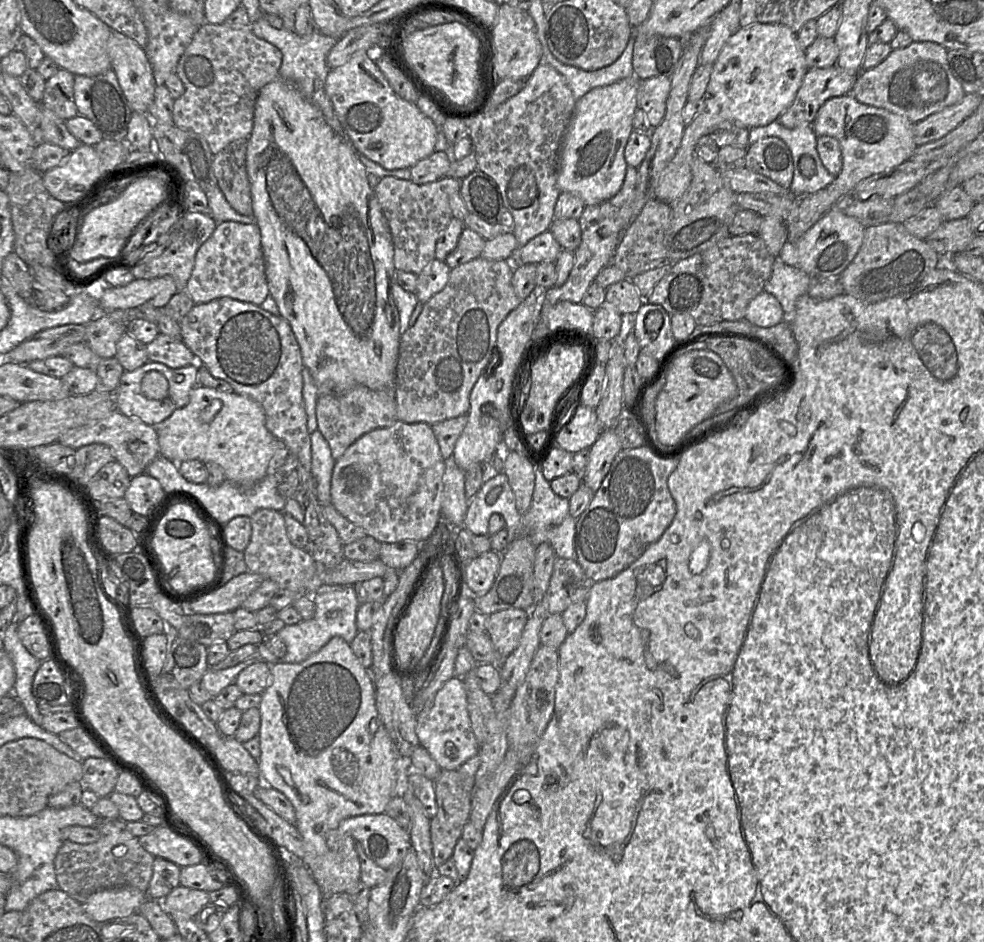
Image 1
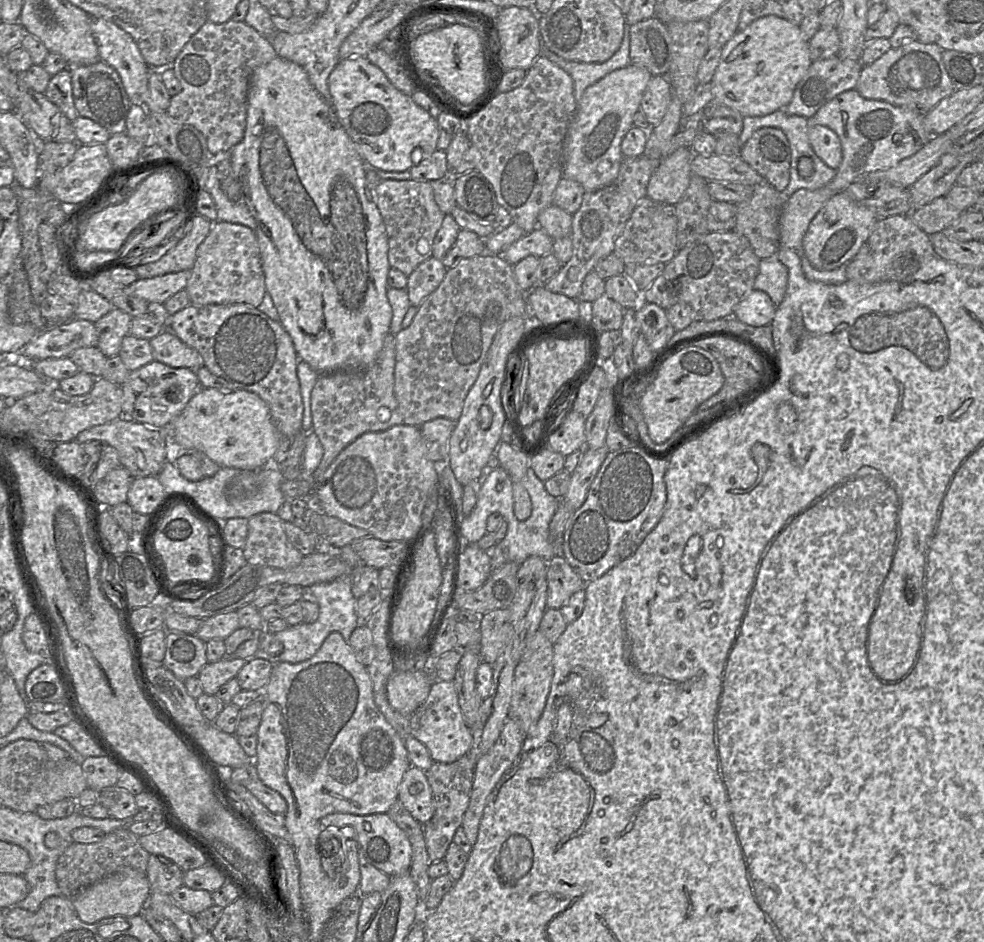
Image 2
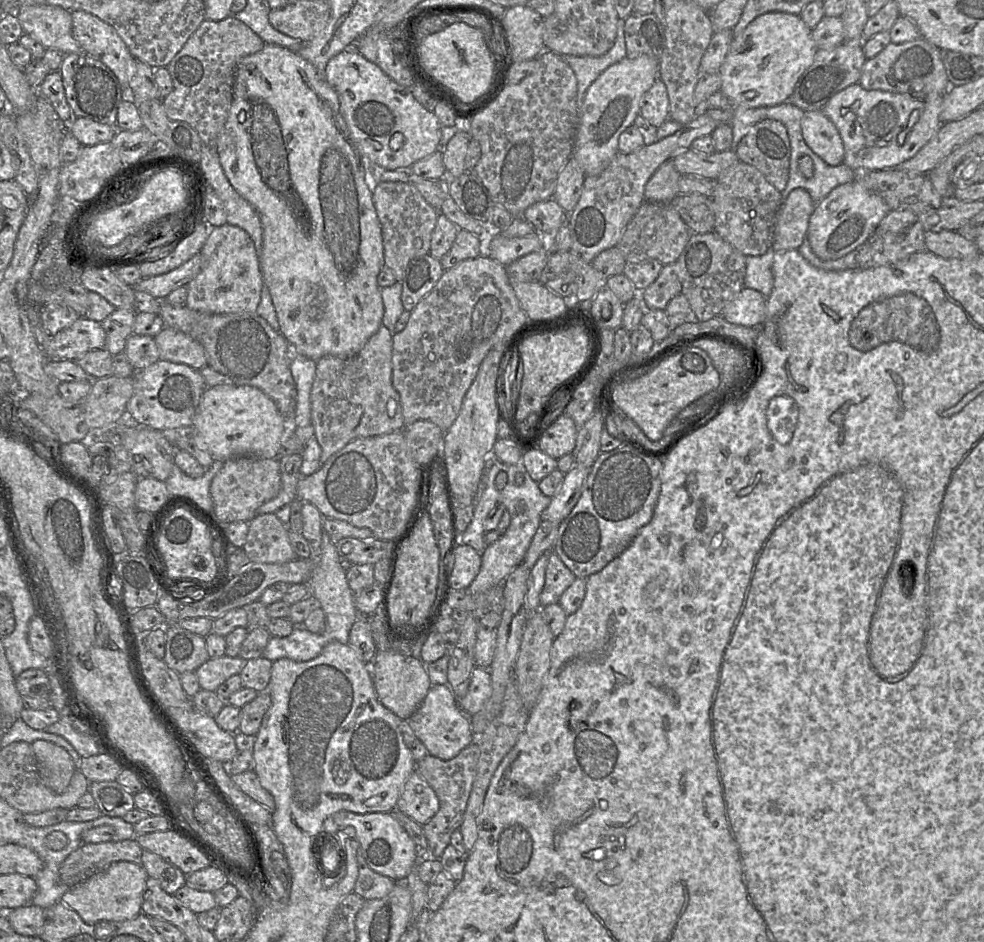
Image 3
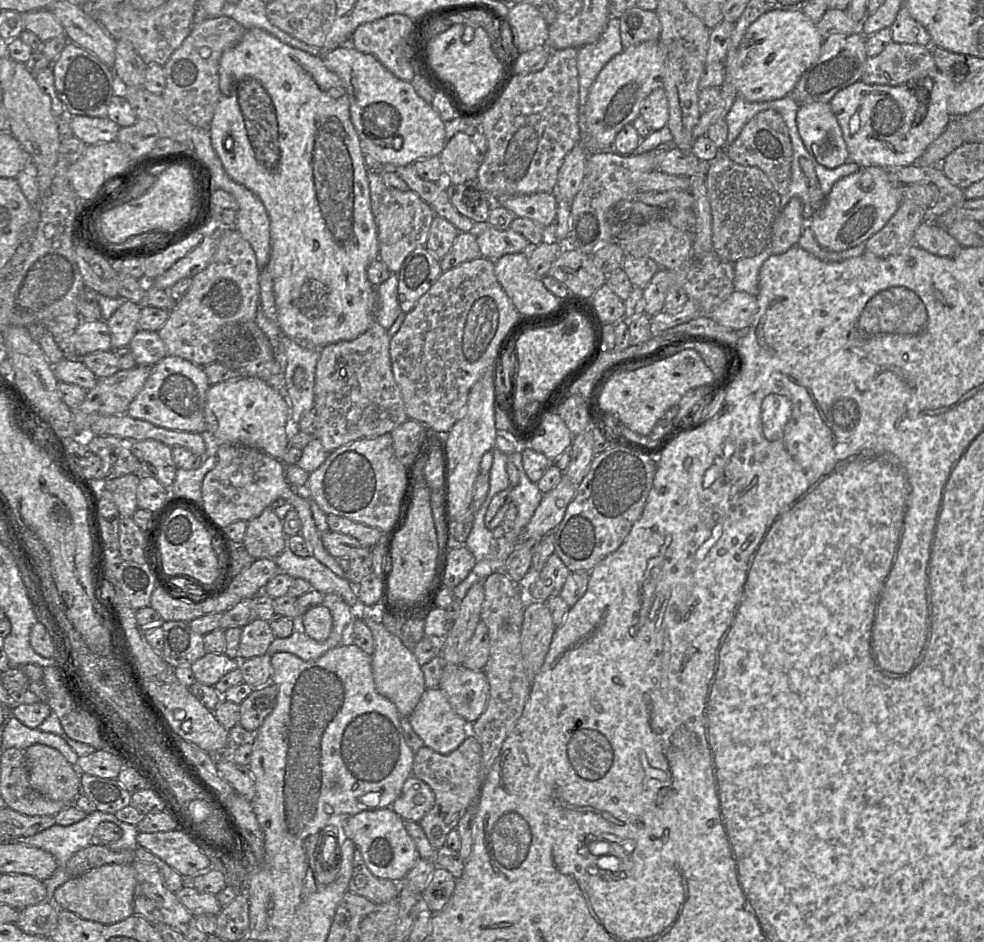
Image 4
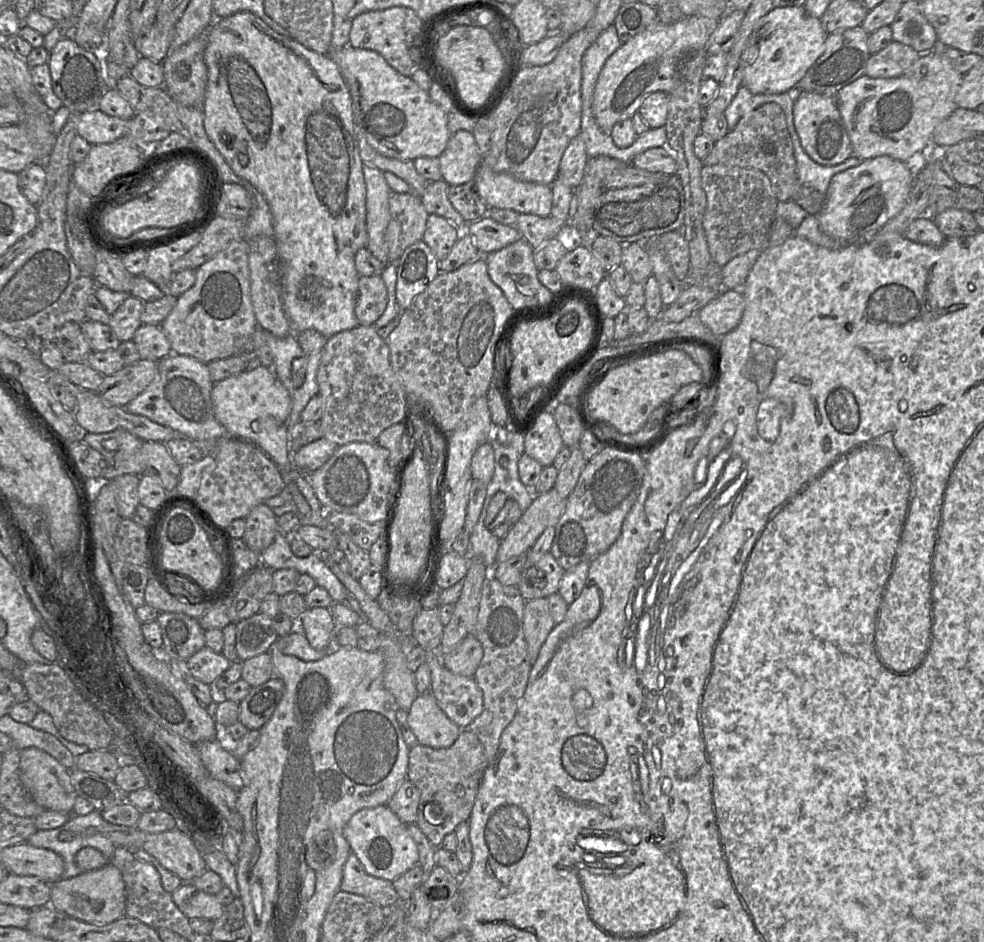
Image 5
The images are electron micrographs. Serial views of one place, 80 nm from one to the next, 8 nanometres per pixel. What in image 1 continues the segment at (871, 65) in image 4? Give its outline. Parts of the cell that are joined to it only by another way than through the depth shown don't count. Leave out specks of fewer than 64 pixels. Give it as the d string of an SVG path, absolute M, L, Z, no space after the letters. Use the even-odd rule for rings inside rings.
M912 41L905 48L893 49L888 57L877 66L861 70L857 74L851 93L863 104L884 108L906 117L912 123L918 122L947 106L959 103L966 94L962 85L950 71L947 61L947 49L930 41Z

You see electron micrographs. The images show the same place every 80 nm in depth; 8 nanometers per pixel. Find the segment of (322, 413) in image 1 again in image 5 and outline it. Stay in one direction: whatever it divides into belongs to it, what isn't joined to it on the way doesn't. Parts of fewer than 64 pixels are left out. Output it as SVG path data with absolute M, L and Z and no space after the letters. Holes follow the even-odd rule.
M374 324L358 325L328 338L321 352L317 383L318 394L323 399L323 414L319 420L322 436L338 446L351 442L376 442L382 431L408 419L406 392L392 369L387 342L378 335Z

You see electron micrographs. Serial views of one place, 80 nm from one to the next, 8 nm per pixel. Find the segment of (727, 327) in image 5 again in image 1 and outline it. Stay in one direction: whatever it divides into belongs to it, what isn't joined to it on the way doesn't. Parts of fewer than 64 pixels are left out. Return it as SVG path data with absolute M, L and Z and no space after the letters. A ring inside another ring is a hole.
M762 291L748 304L744 319L758 327L772 327L783 321L784 311L775 296Z

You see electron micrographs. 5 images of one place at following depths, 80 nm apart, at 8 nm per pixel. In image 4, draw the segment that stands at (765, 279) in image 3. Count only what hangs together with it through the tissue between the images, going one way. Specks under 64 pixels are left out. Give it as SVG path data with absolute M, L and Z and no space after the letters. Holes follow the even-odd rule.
M768 248L749 258L734 262L733 284L736 291L743 291L753 296L759 293L759 271L762 264L772 255Z

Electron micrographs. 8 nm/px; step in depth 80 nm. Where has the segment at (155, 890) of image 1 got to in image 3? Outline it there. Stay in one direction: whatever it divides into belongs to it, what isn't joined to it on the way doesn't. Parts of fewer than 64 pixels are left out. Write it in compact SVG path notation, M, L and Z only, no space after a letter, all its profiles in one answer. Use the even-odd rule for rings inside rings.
M143 850L141 865L147 876L157 880L168 894L173 895L186 883L186 875L178 867L153 852Z

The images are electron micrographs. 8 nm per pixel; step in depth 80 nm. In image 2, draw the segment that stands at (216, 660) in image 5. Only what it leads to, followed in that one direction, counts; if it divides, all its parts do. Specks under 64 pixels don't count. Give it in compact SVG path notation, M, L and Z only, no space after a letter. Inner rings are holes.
M224 657L214 663L208 662L197 676L204 693L215 695L220 686L237 676L248 660Z

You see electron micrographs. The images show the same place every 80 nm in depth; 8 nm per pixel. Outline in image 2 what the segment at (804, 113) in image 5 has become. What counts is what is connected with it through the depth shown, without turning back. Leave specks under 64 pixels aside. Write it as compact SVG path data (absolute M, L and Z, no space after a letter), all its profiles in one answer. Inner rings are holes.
M815 124L809 127L808 137L819 158L837 170L842 162L842 146L838 135L826 126Z

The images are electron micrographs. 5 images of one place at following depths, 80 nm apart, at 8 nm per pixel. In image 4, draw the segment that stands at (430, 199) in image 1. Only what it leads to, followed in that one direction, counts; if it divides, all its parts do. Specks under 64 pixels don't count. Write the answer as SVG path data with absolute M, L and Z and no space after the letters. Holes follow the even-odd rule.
M386 187L375 216L379 243L379 258L391 273L398 273L406 257L418 247L426 247L429 229L435 213L431 206L412 190Z

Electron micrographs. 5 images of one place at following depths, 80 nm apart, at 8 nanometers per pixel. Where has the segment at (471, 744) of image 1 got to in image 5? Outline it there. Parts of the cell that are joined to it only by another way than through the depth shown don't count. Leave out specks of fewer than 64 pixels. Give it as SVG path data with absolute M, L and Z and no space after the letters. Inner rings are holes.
M431 692L418 695L413 701L407 723L419 744L435 749L450 747L462 729L439 708Z

